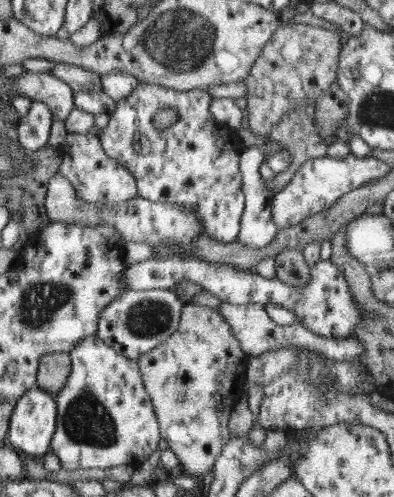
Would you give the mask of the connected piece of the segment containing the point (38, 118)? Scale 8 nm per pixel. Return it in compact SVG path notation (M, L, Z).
M32 102L28 115L18 123L20 146L27 151L35 152L48 144L52 116L51 109L46 104Z

